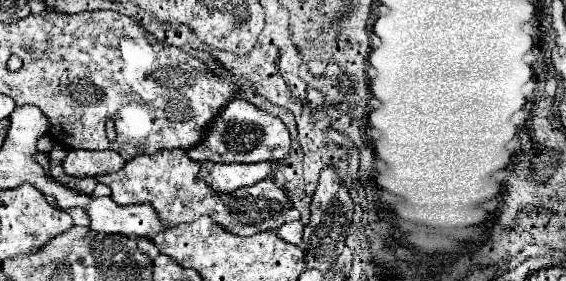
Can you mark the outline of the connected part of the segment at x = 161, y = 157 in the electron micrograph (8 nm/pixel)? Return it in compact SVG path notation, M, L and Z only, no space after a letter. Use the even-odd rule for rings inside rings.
M164 149L152 155L136 155L126 161L126 165L112 175L98 175L98 181L112 189L112 199L118 205L128 203L152 203L158 211L160 221L166 225L176 225L182 221L196 221L202 215L216 219L224 229L236 235L256 235L260 231L282 227L286 221L286 211L292 207L290 195L284 187L278 187L272 179L254 183L252 187L236 189L234 193L214 193L206 183L198 181L196 175L200 163L188 159L188 153L182 149Z

